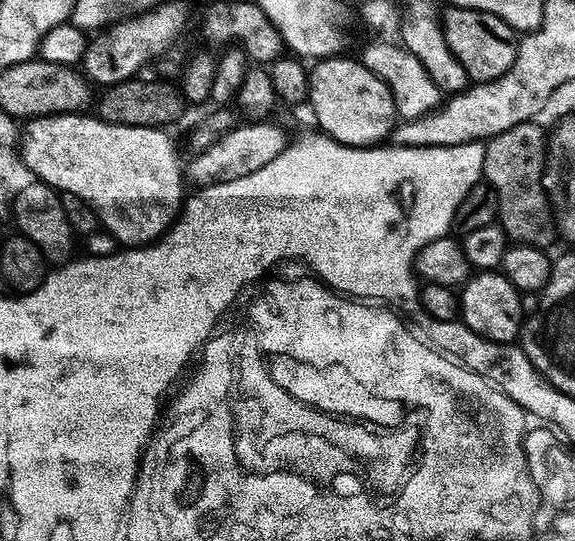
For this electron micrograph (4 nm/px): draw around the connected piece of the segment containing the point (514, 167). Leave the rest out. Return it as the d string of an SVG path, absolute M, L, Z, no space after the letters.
M534 120L518 123L510 131L489 137L484 145L483 180L491 185L498 199L498 224L509 242L533 245L547 250L558 241L556 215L550 193L544 190L544 160L550 157L550 137Z

